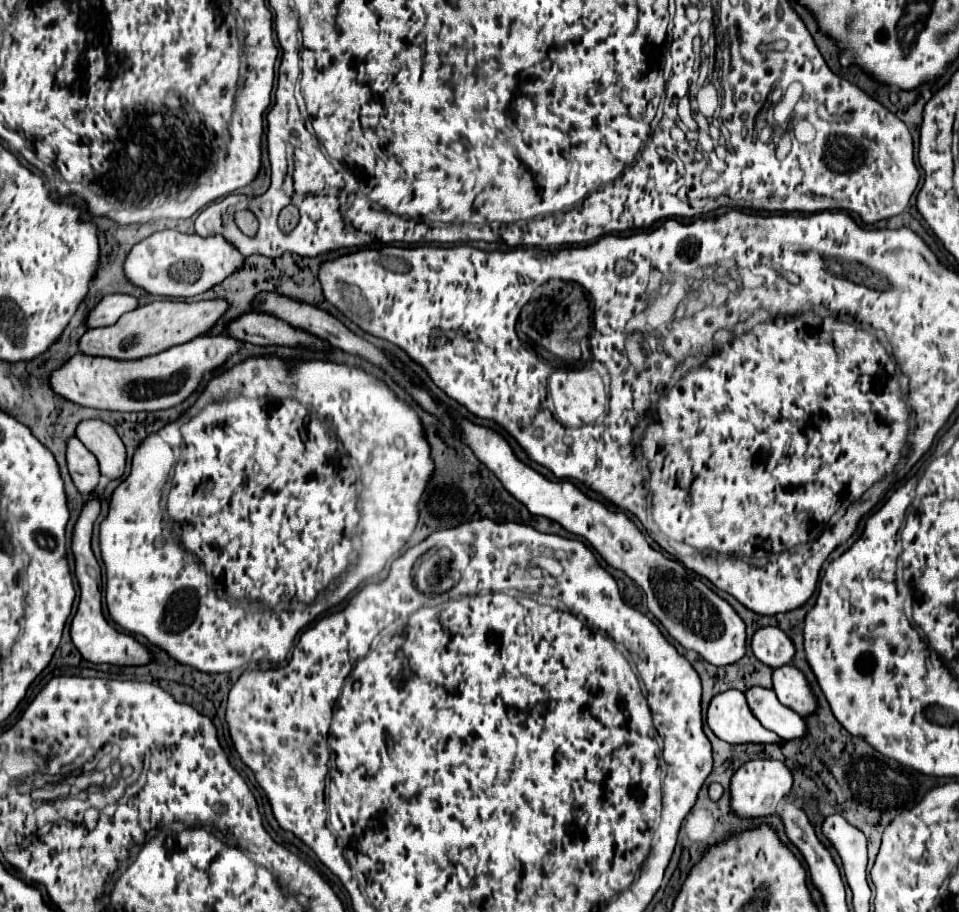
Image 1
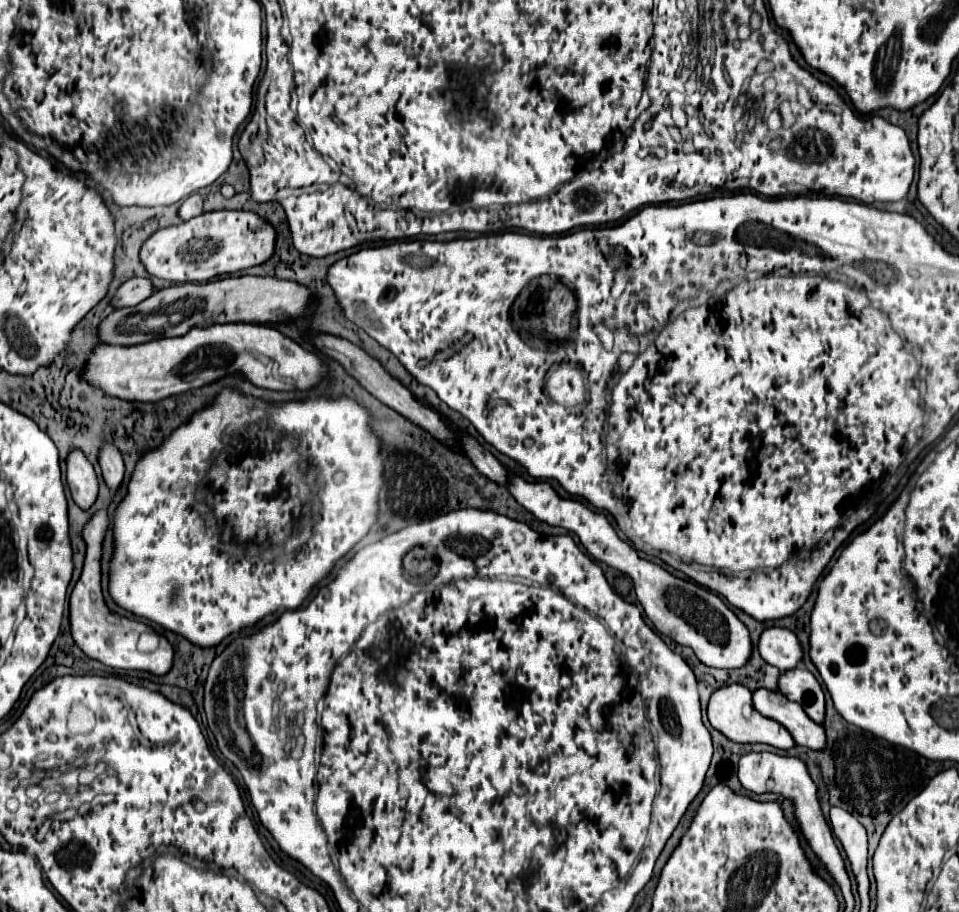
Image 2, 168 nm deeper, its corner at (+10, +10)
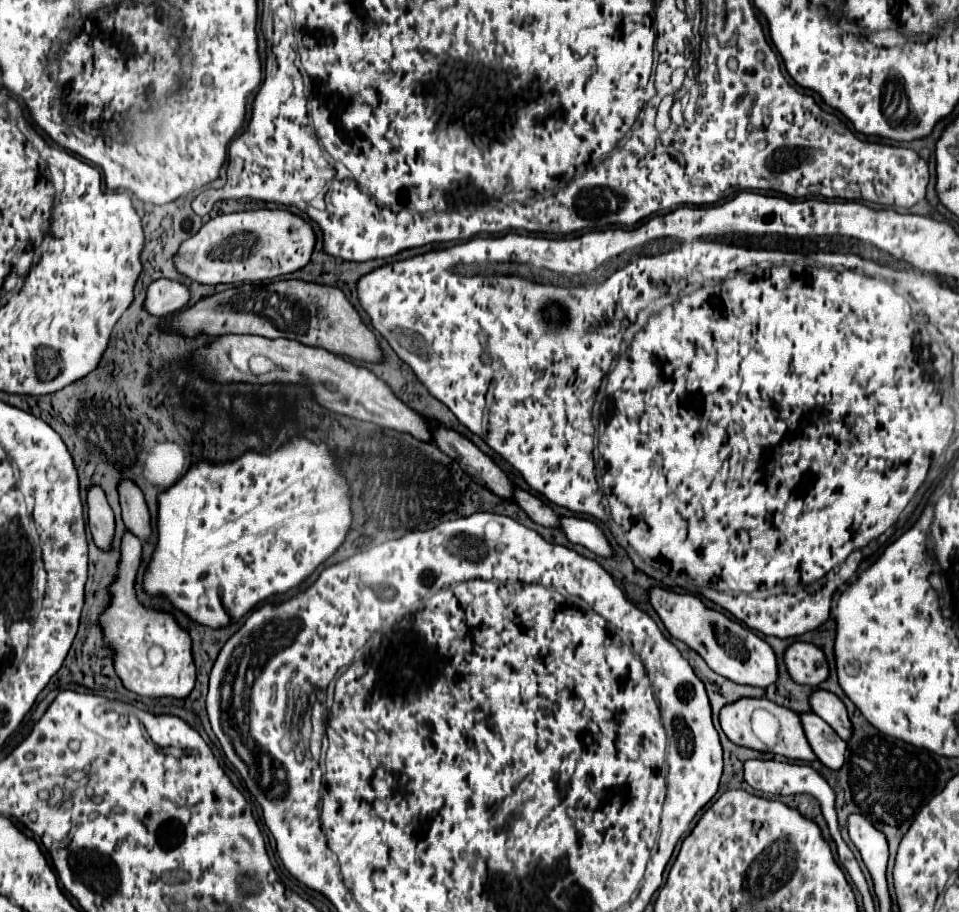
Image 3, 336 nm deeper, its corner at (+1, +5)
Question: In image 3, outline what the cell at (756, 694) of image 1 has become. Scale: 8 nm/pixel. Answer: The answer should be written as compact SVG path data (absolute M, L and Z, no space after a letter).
M800 714L806 738L818 756L818 760L832 768L840 770L844 764L844 754L846 754L846 742L816 714Z

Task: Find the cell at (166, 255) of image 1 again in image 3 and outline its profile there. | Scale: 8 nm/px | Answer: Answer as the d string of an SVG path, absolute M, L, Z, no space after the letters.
M288 210L234 212L208 220L176 254L176 268L200 284L264 282L304 268L314 252L316 232L310 222Z

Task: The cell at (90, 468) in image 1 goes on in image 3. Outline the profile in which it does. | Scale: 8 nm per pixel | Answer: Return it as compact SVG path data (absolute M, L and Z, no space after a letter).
M92 486L88 492L88 526L94 544L100 550L110 550L114 540L114 514L104 498L104 492L98 486Z

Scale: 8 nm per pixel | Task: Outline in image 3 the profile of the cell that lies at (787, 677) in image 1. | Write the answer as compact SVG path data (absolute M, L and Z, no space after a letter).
M816 690L812 694L812 710L822 720L826 720L842 740L852 738L852 722L848 718L848 710L844 702L838 696L826 690Z

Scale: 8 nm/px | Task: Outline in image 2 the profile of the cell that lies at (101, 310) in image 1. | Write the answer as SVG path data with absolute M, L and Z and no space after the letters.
M129 279L115 291L111 299L111 307L119 309L119 307L137 305L139 301L147 299L151 293L153 293L153 285L149 279Z

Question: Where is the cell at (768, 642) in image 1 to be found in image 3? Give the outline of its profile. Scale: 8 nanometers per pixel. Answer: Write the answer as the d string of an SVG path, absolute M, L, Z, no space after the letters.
M796 642L786 650L784 656L786 668L794 682L806 684L806 686L820 686L828 674L828 662L824 652L808 642Z

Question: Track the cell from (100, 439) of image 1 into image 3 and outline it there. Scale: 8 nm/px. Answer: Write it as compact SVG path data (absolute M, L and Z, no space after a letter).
M134 482L120 484L120 506L126 528L140 538L140 542L148 542L152 538L150 512L144 500L142 490Z

